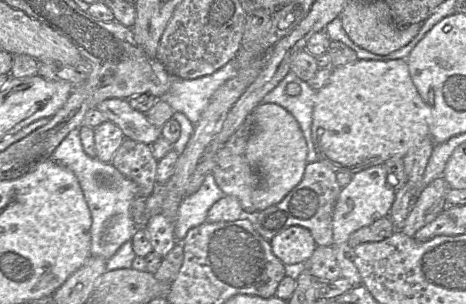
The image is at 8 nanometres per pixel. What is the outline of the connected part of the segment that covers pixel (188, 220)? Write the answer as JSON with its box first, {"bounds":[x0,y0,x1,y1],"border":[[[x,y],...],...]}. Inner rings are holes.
{"bounds":[174,173,224,242],"border":[[[212,173],[206,175],[200,188],[185,196],[179,206],[174,222],[174,236],[177,242],[183,241],[190,229],[206,222],[209,209],[224,196]]]}

